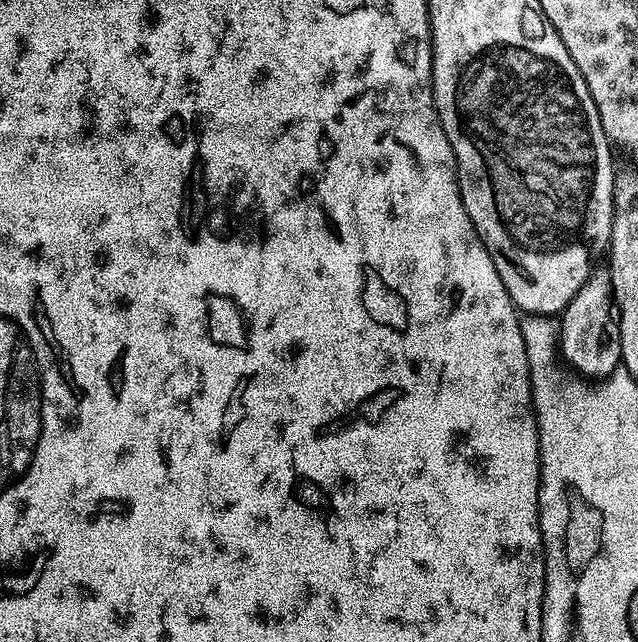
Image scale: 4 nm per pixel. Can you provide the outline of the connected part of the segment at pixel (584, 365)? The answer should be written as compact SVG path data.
M597 267L559 317L558 351L581 377L603 378L621 367L619 334L620 326L614 315L612 273L607 267Z

